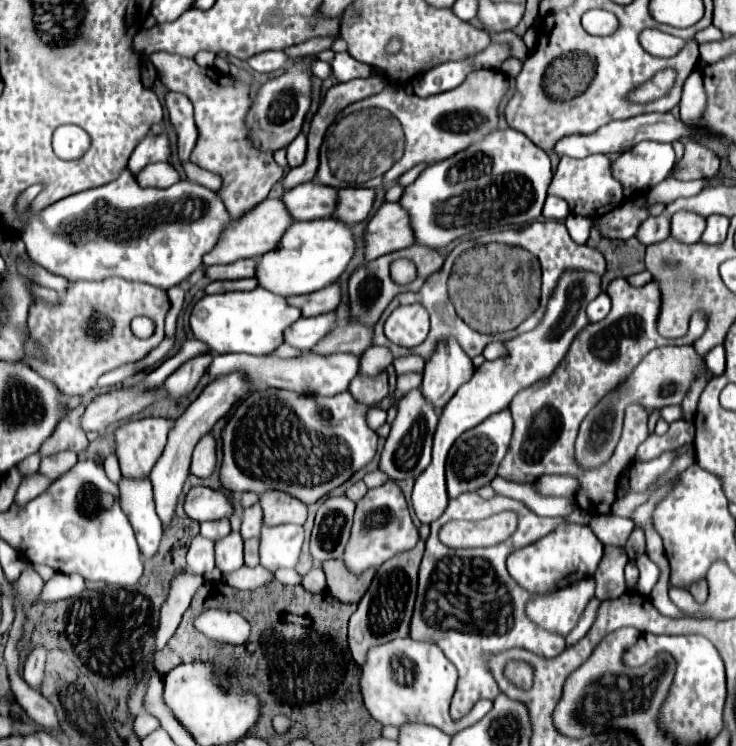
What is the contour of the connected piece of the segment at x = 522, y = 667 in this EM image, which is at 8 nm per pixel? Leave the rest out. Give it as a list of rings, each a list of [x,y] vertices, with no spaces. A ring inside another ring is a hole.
[[[508,664],[506,676],[516,682],[516,686],[532,686],[532,670],[528,670],[528,664]]]

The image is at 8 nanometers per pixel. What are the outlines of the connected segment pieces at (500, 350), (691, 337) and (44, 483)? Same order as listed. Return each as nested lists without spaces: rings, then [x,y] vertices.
[[[492,342],[490,346],[486,346],[486,350],[482,352],[482,356],[486,360],[496,360],[496,358],[502,358],[506,354],[506,346],[504,342]]]
[[[696,310],[694,314],[692,314],[692,318],[690,318],[690,330],[688,330],[688,334],[684,336],[684,338],[678,338],[678,340],[672,340],[672,344],[676,344],[676,346],[684,346],[684,344],[694,344],[702,334],[704,334],[704,330],[706,330],[706,322],[708,322],[708,316],[706,316],[706,312],[702,312],[702,310]]]
[[[32,474],[30,478],[22,480],[22,484],[20,484],[18,492],[16,492],[14,504],[16,504],[18,508],[26,506],[26,502],[28,502],[28,500],[36,498],[38,494],[42,494],[42,492],[44,492],[44,490],[46,490],[50,484],[52,484],[52,480],[48,480],[46,476],[40,476],[40,474]]]

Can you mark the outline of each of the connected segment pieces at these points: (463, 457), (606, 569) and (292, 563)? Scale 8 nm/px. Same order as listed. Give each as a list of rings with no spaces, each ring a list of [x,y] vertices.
[[[502,410],[500,414],[492,414],[492,418],[486,418],[476,428],[464,432],[448,452],[448,462],[446,462],[448,496],[456,498],[464,492],[476,492],[478,488],[488,486],[492,482],[492,478],[496,478],[496,474],[498,474],[496,470],[508,452],[510,438],[512,438],[510,410]]]
[[[604,546],[604,558],[596,572],[596,598],[618,598],[627,591],[624,566],[629,558],[624,548]]]
[[[296,524],[262,528],[260,564],[276,572],[280,568],[296,568],[304,542],[304,528]]]

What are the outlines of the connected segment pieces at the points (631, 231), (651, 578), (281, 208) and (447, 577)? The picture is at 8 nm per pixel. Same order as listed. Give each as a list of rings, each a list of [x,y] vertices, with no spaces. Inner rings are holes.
[[[630,202],[620,204],[616,210],[608,212],[604,218],[600,218],[596,222],[596,226],[600,228],[602,236],[606,238],[622,238],[628,240],[636,234],[638,226],[648,218],[648,210],[646,208],[636,208]]]
[[[640,556],[640,558],[638,558],[638,570],[640,570],[640,578],[638,578],[636,590],[638,590],[640,594],[648,596],[650,590],[654,588],[654,584],[658,582],[660,570],[658,570],[658,566],[656,566],[648,556]]]
[[[268,198],[260,206],[256,206],[256,210],[252,210],[252,214],[246,214],[240,220],[232,220],[232,226],[228,226],[228,230],[224,232],[222,242],[218,242],[214,246],[214,250],[204,256],[204,266],[230,264],[230,262],[236,262],[236,260],[242,260],[242,258],[262,256],[262,254],[266,254],[268,250],[274,250],[280,244],[284,232],[292,224],[294,224],[294,218],[290,216],[284,202]]]
[[[494,496],[490,502],[494,512],[516,512],[518,528],[510,538],[486,548],[448,548],[438,538],[438,530],[442,526],[442,518],[438,518],[430,524],[430,536],[426,540],[426,552],[420,564],[420,582],[410,638],[436,642],[446,658],[456,664],[460,678],[450,706],[450,714],[454,720],[466,716],[478,700],[494,700],[500,694],[492,670],[488,668],[488,656],[502,654],[510,648],[524,648],[548,660],[564,652],[564,638],[540,630],[540,626],[530,622],[524,614],[524,602],[532,594],[522,590],[512,580],[506,570],[506,558],[516,548],[540,540],[542,536],[556,530],[560,524],[590,524],[592,520],[592,514],[580,508],[576,508],[568,518],[540,518],[532,514],[522,502],[512,498]]]

